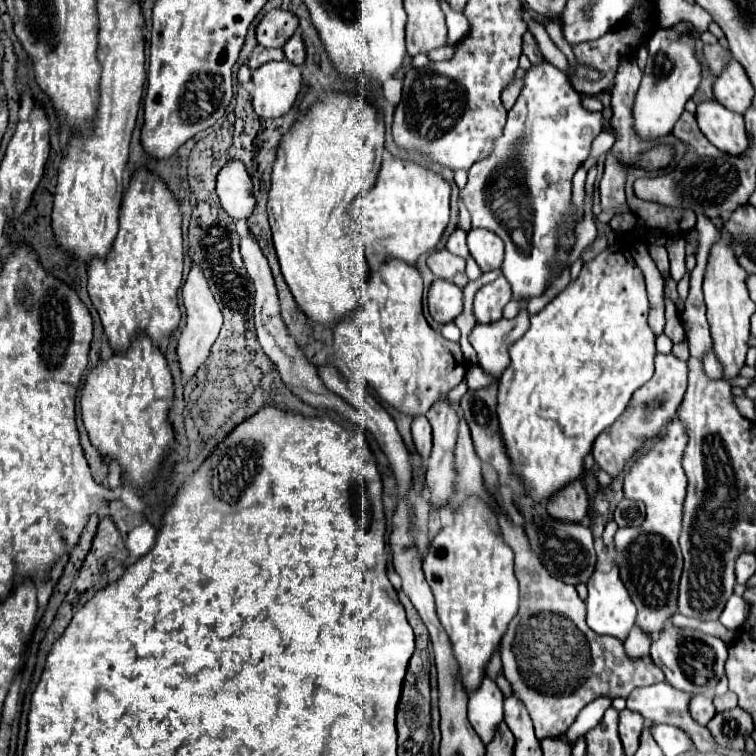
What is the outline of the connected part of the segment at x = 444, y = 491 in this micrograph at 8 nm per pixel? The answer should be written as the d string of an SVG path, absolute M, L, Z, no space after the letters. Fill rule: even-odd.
M442 397L438 403L434 403L430 407L430 411L426 413L430 425L432 425L432 433L434 433L434 449L430 459L426 461L426 489L428 489L428 497L430 503L438 509L446 507L450 497L454 495L454 479L456 479L456 467L454 467L454 445L456 445L456 433L458 433L458 415L454 411L454 407L448 403L446 397Z

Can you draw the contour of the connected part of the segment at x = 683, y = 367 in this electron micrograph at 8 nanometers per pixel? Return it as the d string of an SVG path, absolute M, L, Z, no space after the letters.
M672 353L670 355L656 355L656 371L648 383L644 383L630 399L626 411L616 419L616 423L606 429L592 447L594 461L598 463L600 469L604 469L612 479L616 479L624 465L632 459L632 455L644 445L646 439L652 439L660 433L660 429L676 417L678 407L684 399L686 391L686 379L688 379L688 365L680 359L676 359Z

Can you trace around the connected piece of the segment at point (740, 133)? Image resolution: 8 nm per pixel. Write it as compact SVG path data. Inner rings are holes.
M706 101L698 105L696 119L706 139L720 151L730 155L740 155L742 151L746 151L748 135L742 115L728 111L718 101Z

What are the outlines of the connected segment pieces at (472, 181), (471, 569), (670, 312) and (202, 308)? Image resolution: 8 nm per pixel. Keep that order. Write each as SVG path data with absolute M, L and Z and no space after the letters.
M552 63L530 65L526 71L524 87L516 105L508 111L508 123L502 137L496 139L490 157L474 163L468 171L468 183L462 189L466 207L472 213L472 227L486 227L500 235L506 243L506 255L502 263L502 273L512 285L512 297L516 301L528 301L546 291L548 283L556 275L556 255L560 239L570 235L562 231L566 227L566 215L570 207L570 183L576 169L590 153L590 143L602 131L604 115L602 111L586 111L580 105L580 93L570 85L566 73L558 71Z
M470 495L454 511L454 523L442 527L432 539L422 561L424 577L436 599L436 613L452 641L454 657L460 663L460 677L468 693L482 681L486 663L506 633L510 619L518 613L518 581L512 559L512 549L502 539L496 513L484 499Z
M666 299L666 329L664 333L674 341L674 343L682 343L686 341L686 333L684 333L684 327L682 327L682 321L676 313L676 307L670 299Z
M196 265L190 269L188 279L182 287L182 299L184 299L184 307L186 307L186 323L184 323L184 329L180 331L176 353L178 353L184 381L190 381L210 355L210 347L214 345L214 341L220 333L220 327L222 327L222 313L220 313L220 307L202 275L202 269Z

